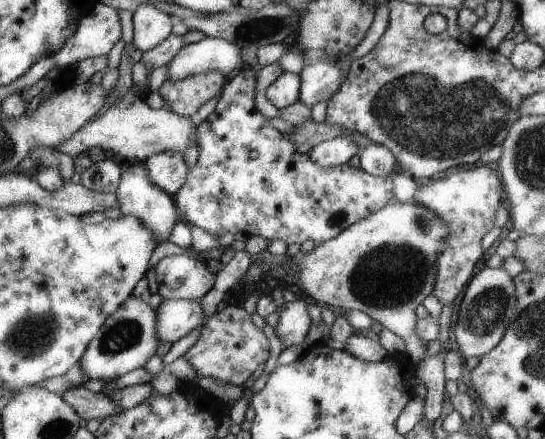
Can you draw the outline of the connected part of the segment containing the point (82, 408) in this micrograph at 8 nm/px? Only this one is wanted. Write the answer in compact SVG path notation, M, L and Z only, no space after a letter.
M85 386L71 387L61 396L79 413L81 418L87 420L94 418L102 421L105 417L117 415L122 411L121 407L116 405L107 394L103 392L95 394Z

